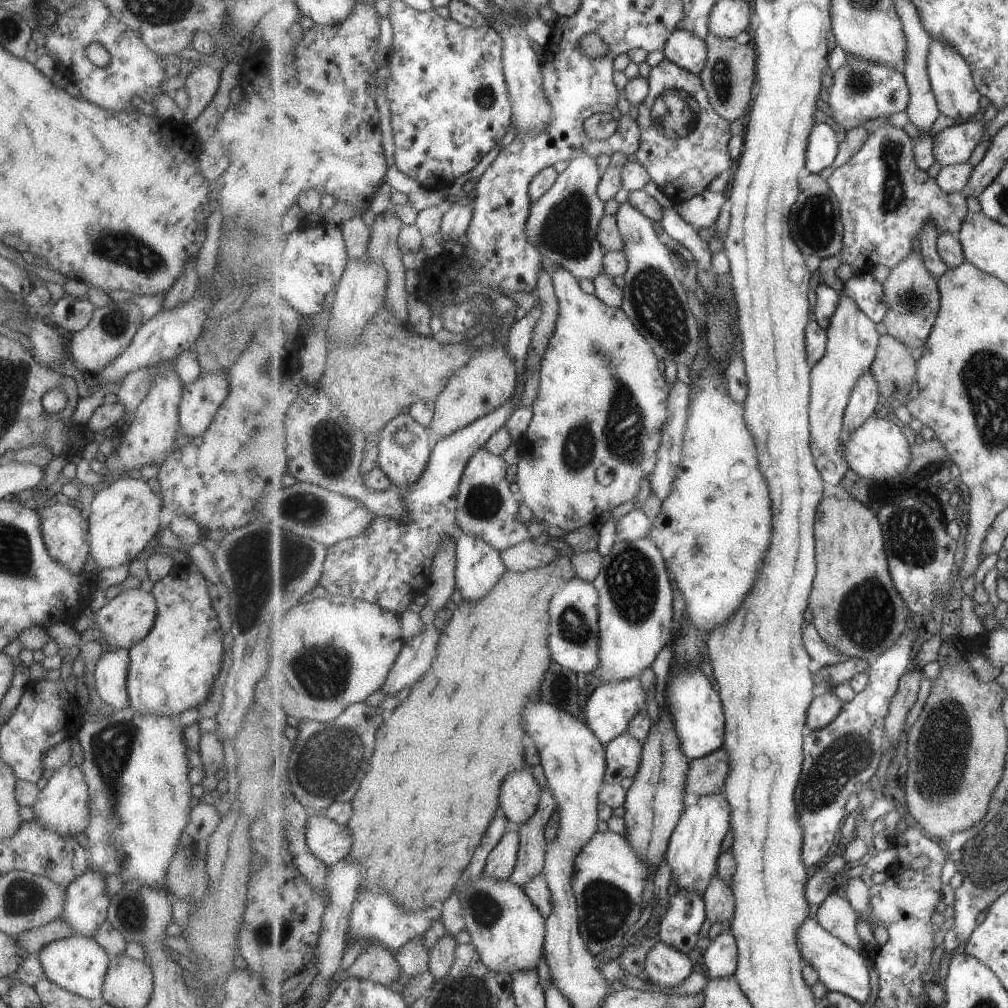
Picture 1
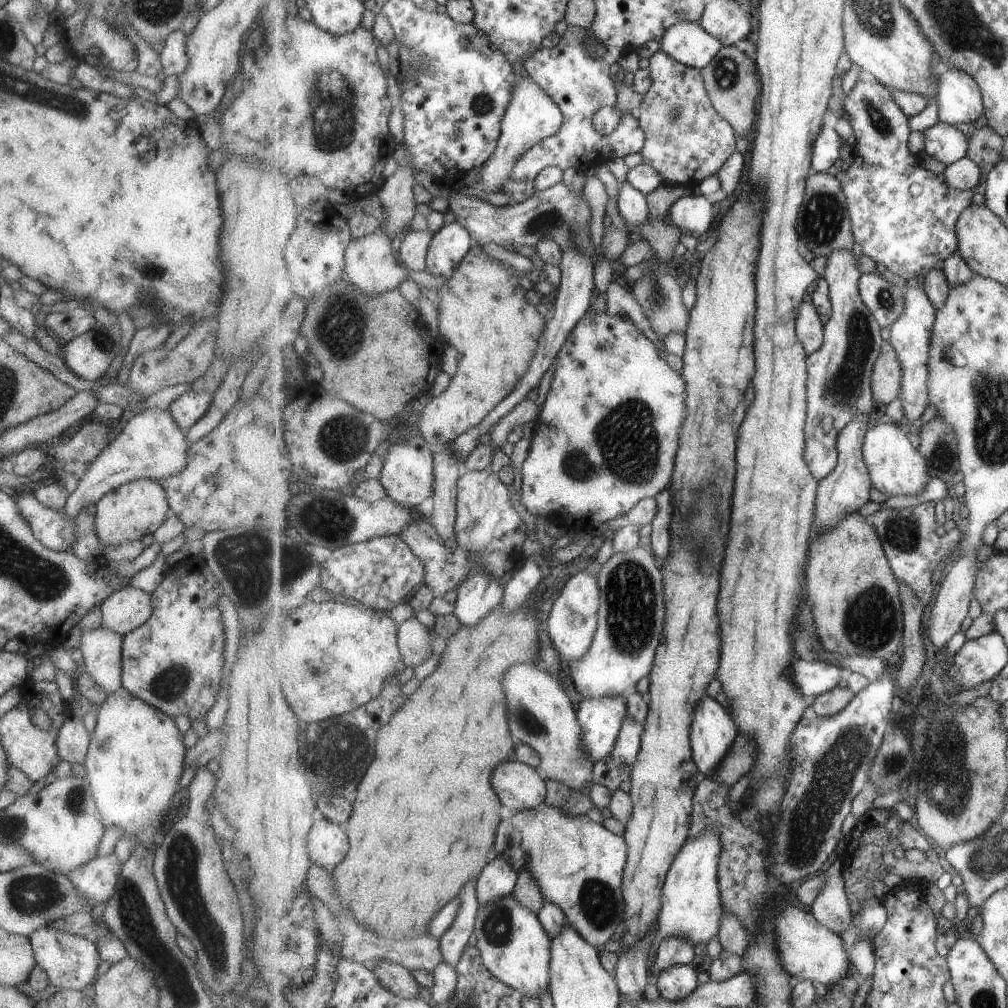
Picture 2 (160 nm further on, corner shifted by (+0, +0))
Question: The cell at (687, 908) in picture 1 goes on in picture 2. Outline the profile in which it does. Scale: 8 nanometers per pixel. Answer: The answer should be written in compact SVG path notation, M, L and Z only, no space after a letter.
M675 935L666 938L656 952L656 958L650 968L649 980L657 982L658 976L671 966L687 965L695 958L695 943L682 935Z

